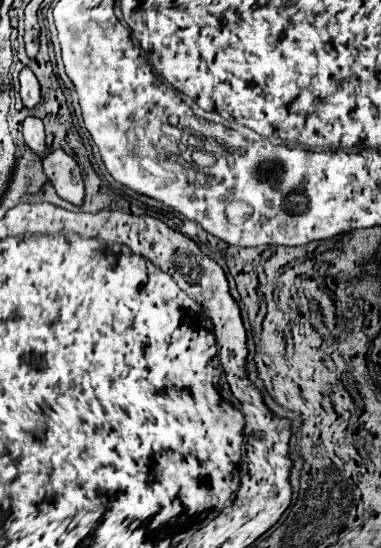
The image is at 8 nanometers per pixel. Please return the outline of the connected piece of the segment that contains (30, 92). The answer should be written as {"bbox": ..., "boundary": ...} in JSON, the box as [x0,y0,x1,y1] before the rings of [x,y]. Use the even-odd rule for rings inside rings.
{"bbox":[20,66,40,108],"boundary":[[[26,66],[20,72],[20,96],[26,108],[34,108],[40,100],[40,84],[38,78],[34,76],[34,72]]]}

